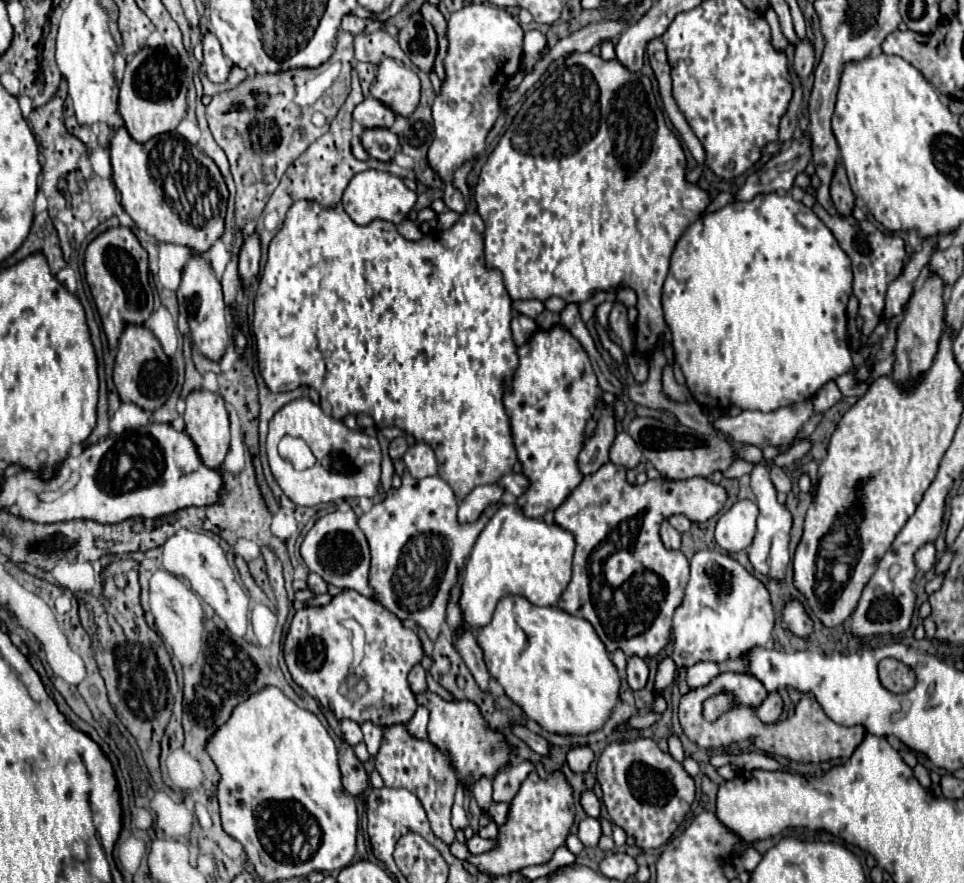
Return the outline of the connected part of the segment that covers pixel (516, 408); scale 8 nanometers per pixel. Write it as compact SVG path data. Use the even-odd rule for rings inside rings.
M560 325L544 331L538 329L532 339L518 349L520 365L512 379L512 391L504 395L504 407L512 421L512 435L518 451L518 459L522 463L522 473L528 477L530 487L524 497L520 497L518 505L524 509L528 517L540 519L548 509L558 509L568 495L580 485L582 473L578 469L578 455L584 447L584 429L592 419L598 399L602 397L602 389L596 381L596 373L590 365L590 359L580 345L580 341Z

